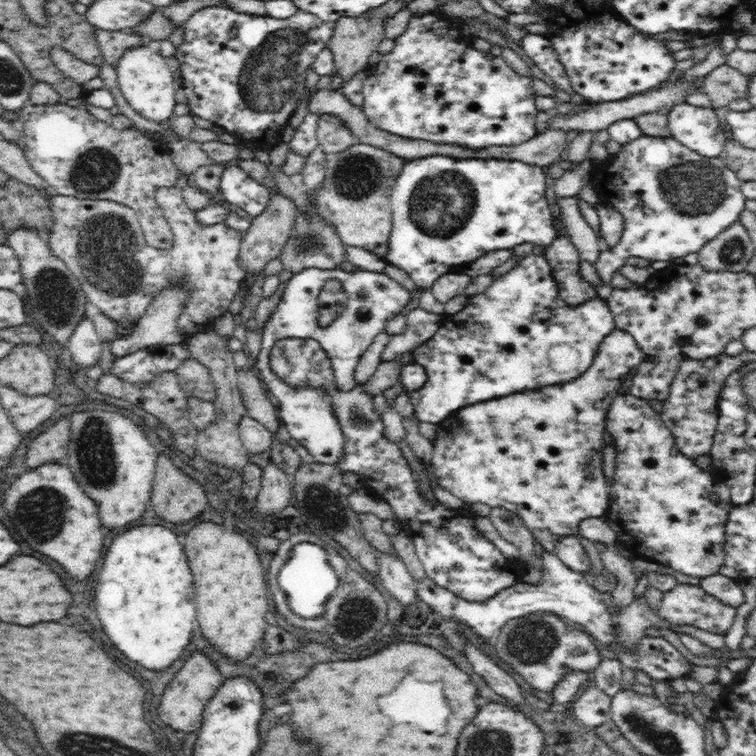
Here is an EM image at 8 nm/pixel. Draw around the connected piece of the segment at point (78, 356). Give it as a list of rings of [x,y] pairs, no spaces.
[[[84,316],[76,323],[66,346],[71,352],[72,360],[88,369],[100,360],[100,348],[103,347],[103,340],[96,333],[92,320]]]

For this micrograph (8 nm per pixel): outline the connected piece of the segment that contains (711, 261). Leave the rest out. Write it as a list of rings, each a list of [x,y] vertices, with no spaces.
[[[738,220],[697,252],[698,264],[706,271],[742,272],[754,252],[752,239]]]

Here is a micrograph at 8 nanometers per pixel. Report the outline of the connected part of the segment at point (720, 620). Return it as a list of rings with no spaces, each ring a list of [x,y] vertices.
[[[678,583],[672,590],[663,592],[662,600],[655,612],[658,617],[668,620],[674,625],[691,624],[702,630],[714,632],[714,634],[725,635],[736,618],[736,609],[736,607],[723,603],[720,599],[708,594],[699,585]]]

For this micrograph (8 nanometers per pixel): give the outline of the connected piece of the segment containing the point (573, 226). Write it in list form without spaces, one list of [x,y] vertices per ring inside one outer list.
[[[579,194],[568,198],[558,198],[557,204],[560,206],[560,213],[563,216],[567,236],[572,244],[578,249],[579,257],[582,261],[594,264],[604,251],[596,232],[588,225],[588,222],[580,213],[578,206]]]

